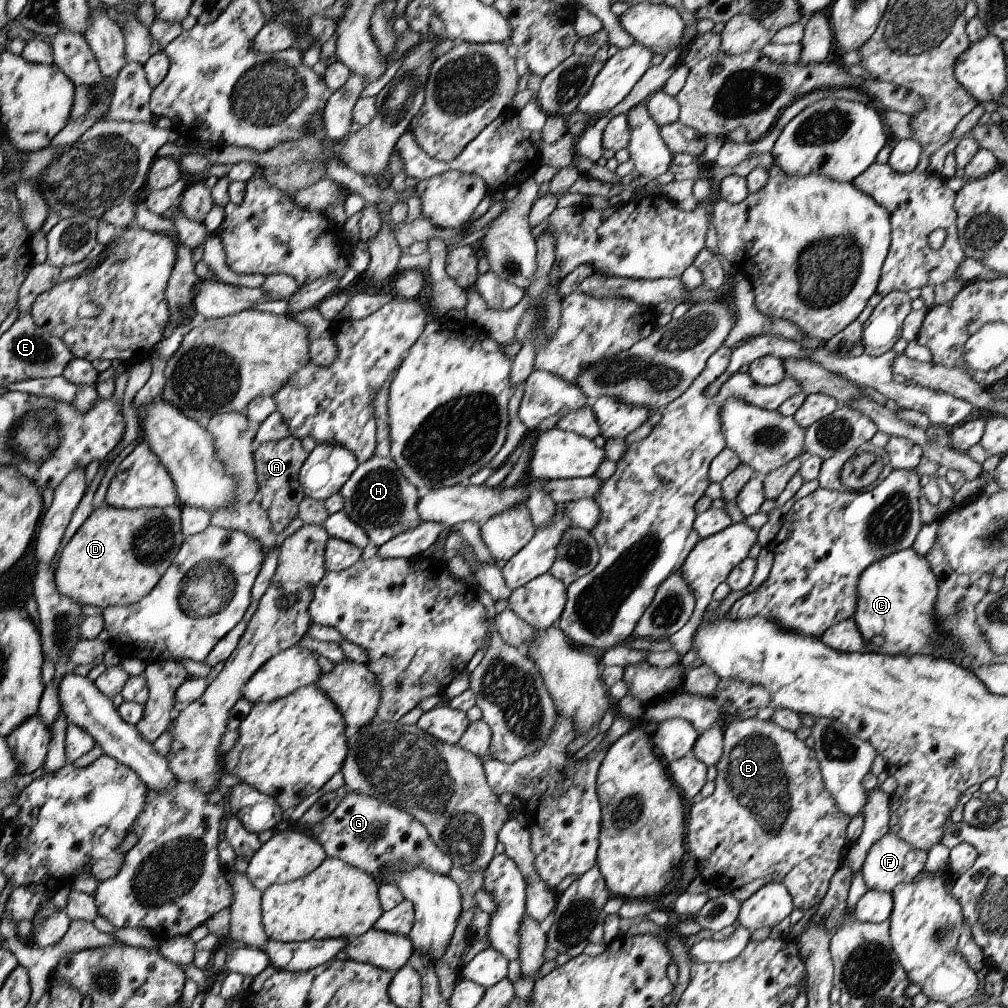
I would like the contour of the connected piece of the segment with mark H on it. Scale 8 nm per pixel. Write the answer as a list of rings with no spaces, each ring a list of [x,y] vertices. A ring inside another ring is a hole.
[[[374,456],[368,462],[359,464],[341,488],[340,494],[344,498],[344,512],[366,531],[369,544],[376,548],[380,548],[400,532],[423,522],[416,510],[416,504],[421,498],[418,496],[418,489],[410,484],[392,457]]]

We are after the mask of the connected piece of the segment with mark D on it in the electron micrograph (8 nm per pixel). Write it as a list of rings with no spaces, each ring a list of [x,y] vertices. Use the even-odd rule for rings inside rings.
[[[178,504],[163,509],[121,509],[107,505],[92,511],[62,550],[55,572],[56,588],[81,606],[90,604],[104,610],[134,605],[147,597],[163,578],[182,540]]]

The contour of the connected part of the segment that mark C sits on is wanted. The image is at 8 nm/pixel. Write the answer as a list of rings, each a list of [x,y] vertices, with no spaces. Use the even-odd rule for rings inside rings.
[[[912,547],[906,550],[900,550],[900,552],[891,554],[889,557],[885,559],[879,560],[878,562],[873,562],[864,572],[861,574],[859,585],[857,588],[858,600],[857,600],[857,609],[855,615],[853,616],[856,624],[858,625],[861,637],[864,639],[864,642],[867,646],[868,653],[880,653],[880,654],[890,654],[892,656],[896,655],[928,655],[931,657],[935,657],[936,659],[945,658],[948,659],[950,656],[959,652],[959,644],[950,638],[950,634],[948,632],[948,637],[943,635],[939,631],[939,624],[935,615],[935,604],[937,603],[937,596],[939,593],[939,582],[936,580],[935,574],[932,572],[928,561],[924,555],[919,555],[912,549]],[[882,635],[885,638],[884,645],[882,647],[874,646],[870,640],[872,640],[873,636]]]

